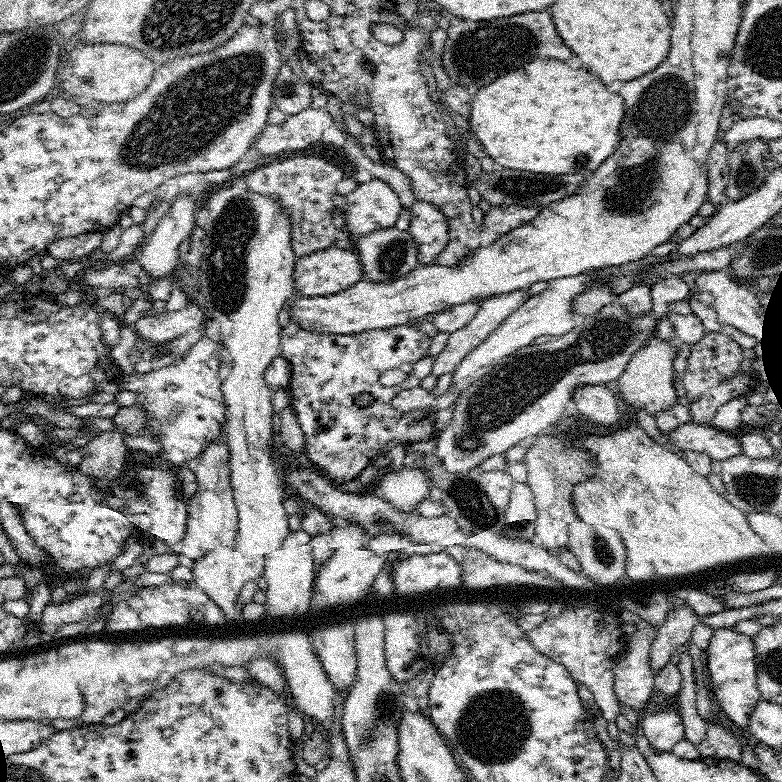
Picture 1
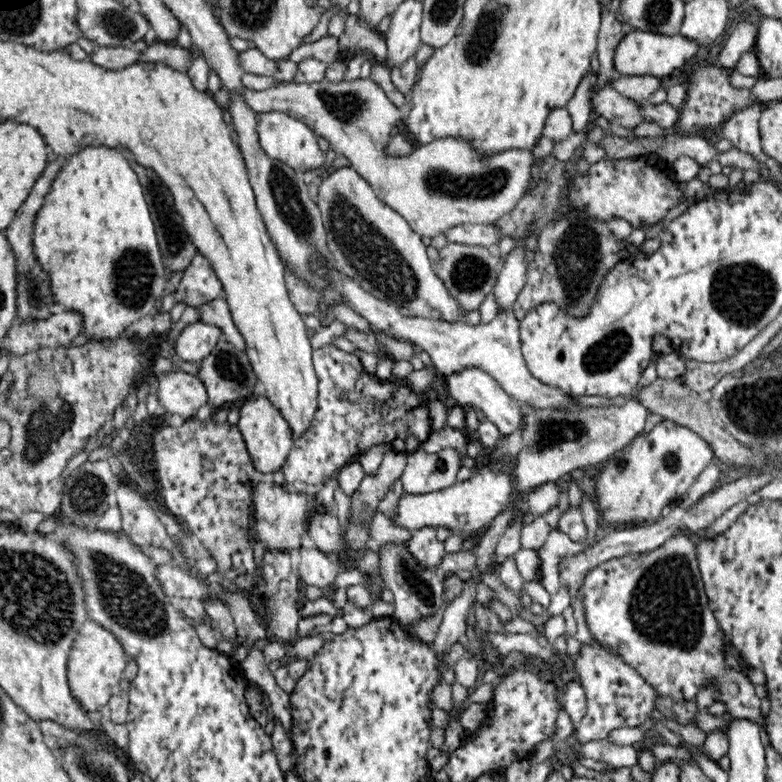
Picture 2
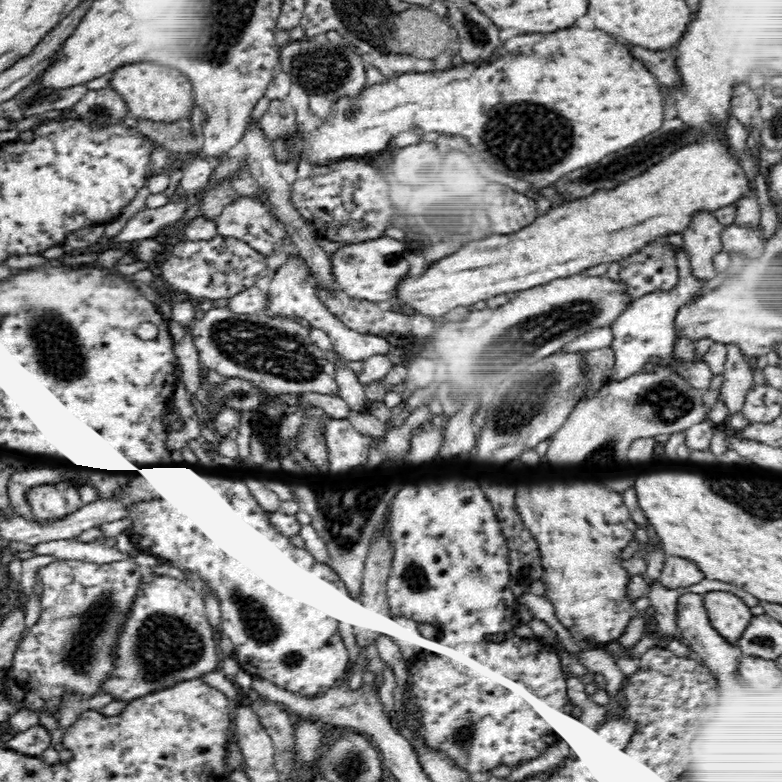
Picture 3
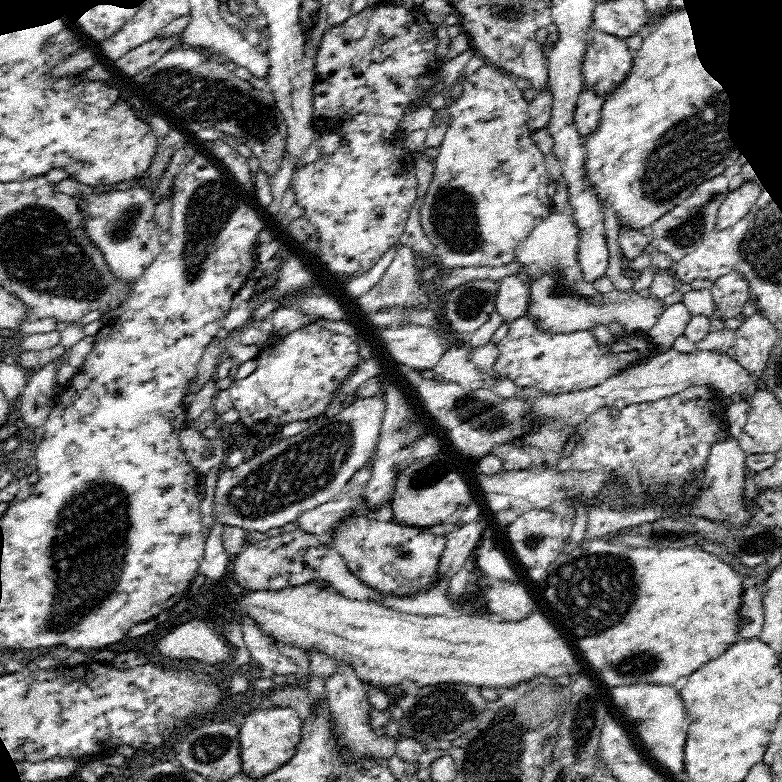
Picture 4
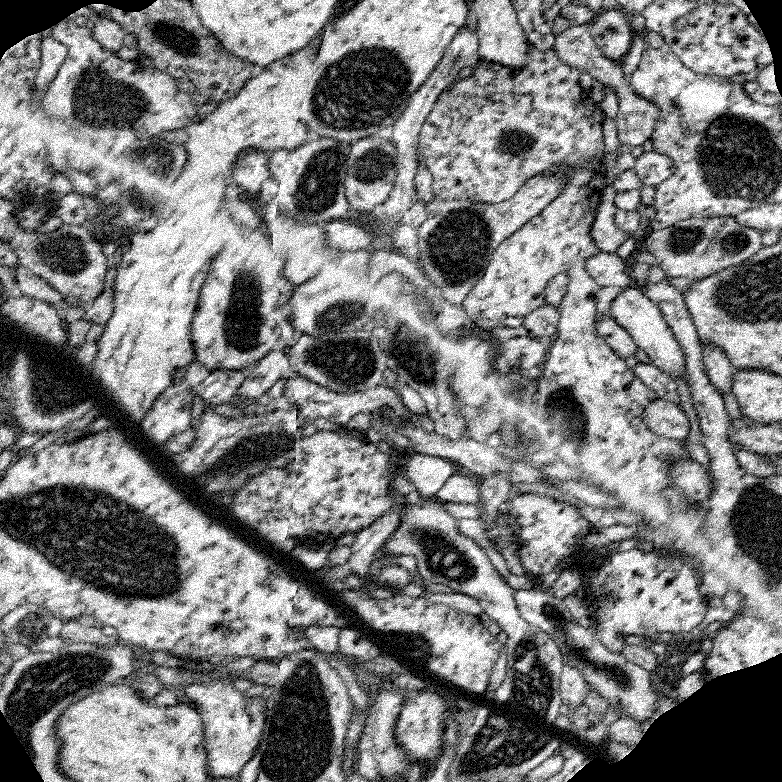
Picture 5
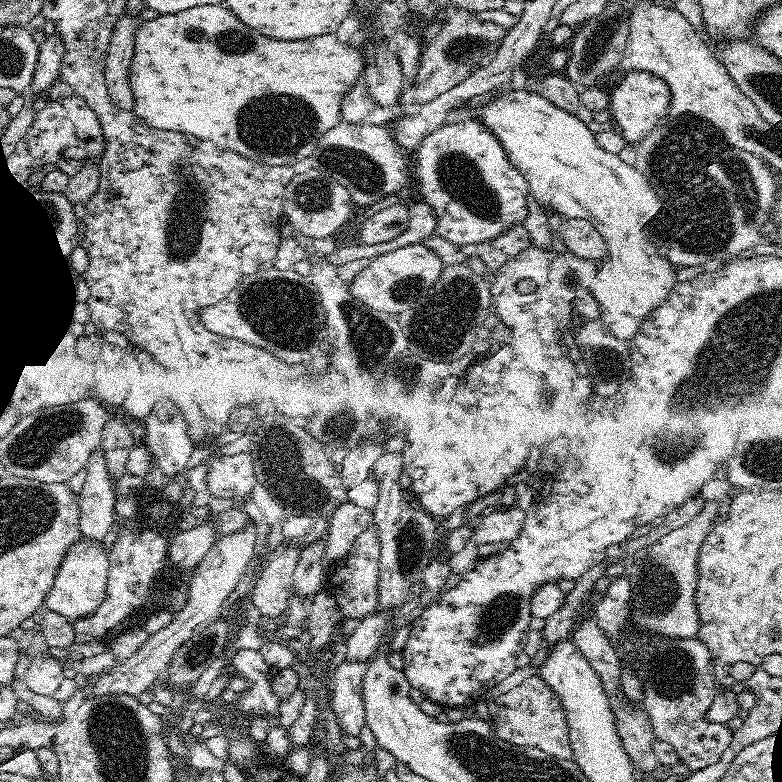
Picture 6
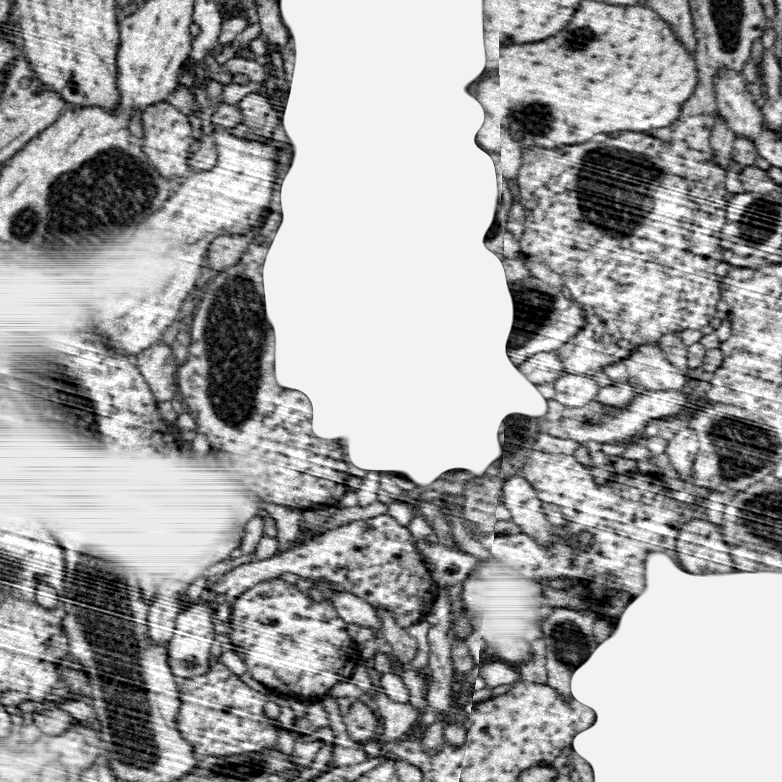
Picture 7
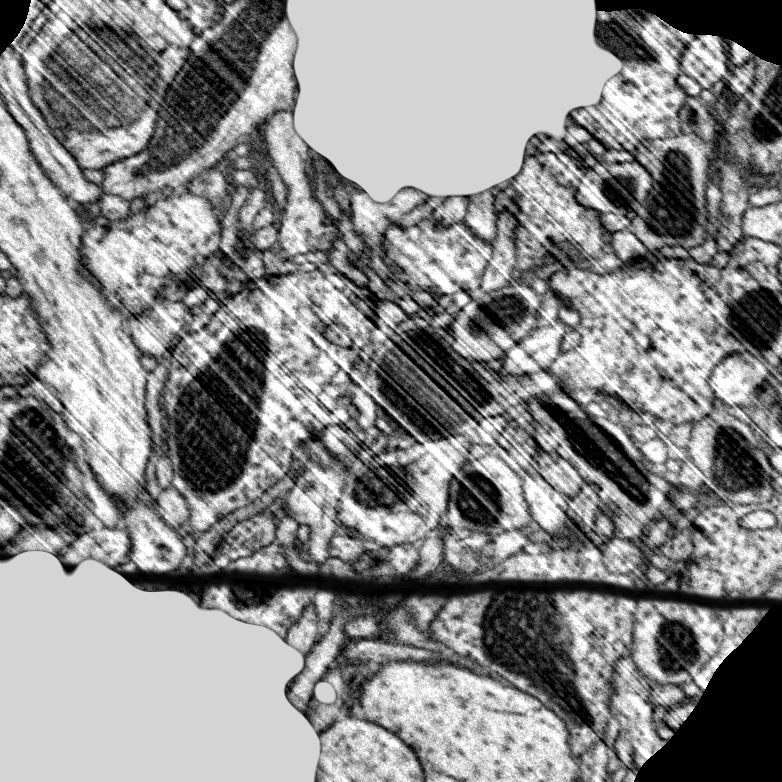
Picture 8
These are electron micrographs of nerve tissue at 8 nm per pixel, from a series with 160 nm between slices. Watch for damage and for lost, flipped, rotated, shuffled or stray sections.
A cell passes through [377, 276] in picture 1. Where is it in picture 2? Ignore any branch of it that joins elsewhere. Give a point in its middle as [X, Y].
[228, 375]

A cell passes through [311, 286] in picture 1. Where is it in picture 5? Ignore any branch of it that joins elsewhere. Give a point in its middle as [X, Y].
[338, 299]

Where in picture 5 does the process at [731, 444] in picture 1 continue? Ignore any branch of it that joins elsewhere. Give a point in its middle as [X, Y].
[777, 216]

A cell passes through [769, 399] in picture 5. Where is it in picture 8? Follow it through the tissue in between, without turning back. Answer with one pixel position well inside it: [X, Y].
[736, 379]

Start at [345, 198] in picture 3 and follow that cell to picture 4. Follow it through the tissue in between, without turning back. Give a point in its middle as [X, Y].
[462, 542]

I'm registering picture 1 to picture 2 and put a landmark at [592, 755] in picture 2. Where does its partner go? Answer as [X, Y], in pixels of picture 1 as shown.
[22, 579]

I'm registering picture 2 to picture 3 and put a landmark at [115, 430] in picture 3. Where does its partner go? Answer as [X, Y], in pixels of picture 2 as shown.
[441, 672]

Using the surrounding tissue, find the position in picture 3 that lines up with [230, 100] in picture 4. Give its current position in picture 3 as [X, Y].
[349, 716]

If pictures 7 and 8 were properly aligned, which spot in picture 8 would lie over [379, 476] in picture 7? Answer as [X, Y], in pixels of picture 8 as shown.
[406, 328]

